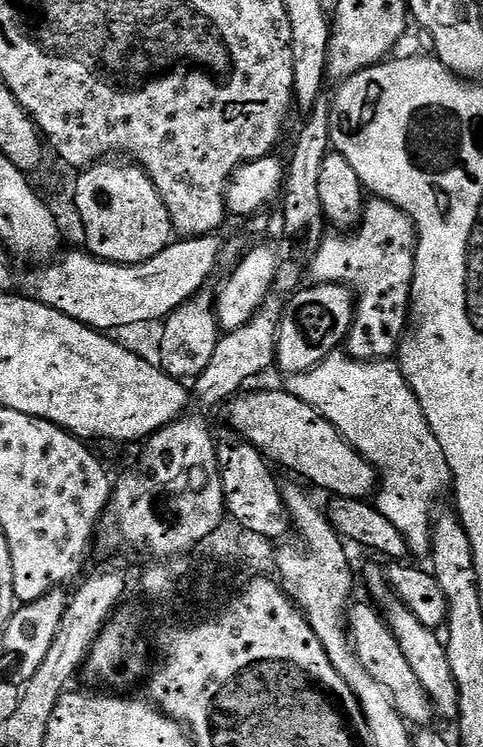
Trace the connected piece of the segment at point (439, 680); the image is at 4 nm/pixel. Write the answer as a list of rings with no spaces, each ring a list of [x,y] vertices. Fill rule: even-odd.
[[[376,568],[369,570],[368,588],[372,591],[373,598],[371,597],[371,599],[377,605],[384,604],[382,615],[387,620],[388,628],[394,634],[398,646],[402,646],[402,655],[405,656],[406,662],[410,662],[410,670],[414,670],[418,682],[422,682],[422,690],[426,690],[426,694],[430,698],[433,713],[439,719],[441,716],[444,720],[455,721],[459,717],[458,700],[460,695],[458,694],[458,682],[454,682],[454,673],[450,670],[450,658],[445,641],[441,637],[439,640],[433,629],[418,622],[418,618],[414,618],[410,609],[401,600],[396,599],[395,595],[390,594],[387,575],[381,569],[380,572]]]

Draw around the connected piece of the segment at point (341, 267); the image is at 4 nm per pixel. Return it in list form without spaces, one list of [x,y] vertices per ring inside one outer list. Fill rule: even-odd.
[[[372,198],[364,205],[364,215],[349,234],[325,235],[315,245],[312,276],[316,284],[342,284],[354,293],[354,319],[346,341],[347,355],[354,360],[387,360],[397,355],[400,339],[408,327],[412,307],[412,279],[416,261],[416,224],[389,200]]]

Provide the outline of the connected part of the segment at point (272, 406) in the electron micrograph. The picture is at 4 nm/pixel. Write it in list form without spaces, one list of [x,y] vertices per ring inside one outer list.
[[[287,390],[247,392],[227,405],[228,424],[232,427],[229,429],[250,441],[273,465],[281,464],[297,472],[301,481],[309,480],[314,487],[333,492],[333,497],[342,500],[368,500],[377,491],[376,469],[346,443],[338,429],[318,410],[306,406],[306,402],[294,398]]]

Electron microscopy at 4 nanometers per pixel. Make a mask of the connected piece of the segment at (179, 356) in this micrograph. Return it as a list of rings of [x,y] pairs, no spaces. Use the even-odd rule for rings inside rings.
[[[208,290],[197,292],[183,306],[175,308],[163,321],[162,327],[164,333],[160,336],[158,367],[168,376],[173,376],[181,382],[188,382],[200,376],[209,365],[215,347],[222,337],[222,329],[216,322],[213,293],[208,293]]]

